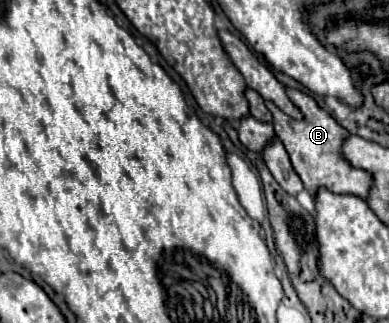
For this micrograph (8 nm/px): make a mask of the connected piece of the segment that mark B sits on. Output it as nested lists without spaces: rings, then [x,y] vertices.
[[[286,88],[286,94],[302,110],[304,114],[302,122],[290,118],[288,114],[282,114],[282,110],[276,108],[272,102],[266,102],[266,106],[274,116],[276,138],[286,146],[292,166],[296,174],[302,178],[308,194],[314,198],[318,188],[328,188],[334,194],[354,194],[360,198],[368,198],[368,192],[372,188],[372,174],[362,168],[350,166],[342,154],[342,144],[350,136],[350,132],[342,128],[326,110],[322,110],[312,96],[300,90],[292,90],[292,88]]]

